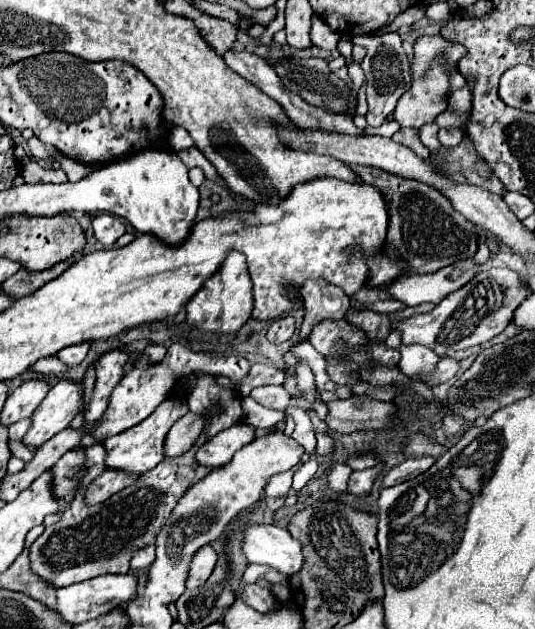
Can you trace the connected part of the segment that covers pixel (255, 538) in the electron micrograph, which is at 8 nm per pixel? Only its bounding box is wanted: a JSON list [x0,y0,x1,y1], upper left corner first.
[243,526,305,576]

